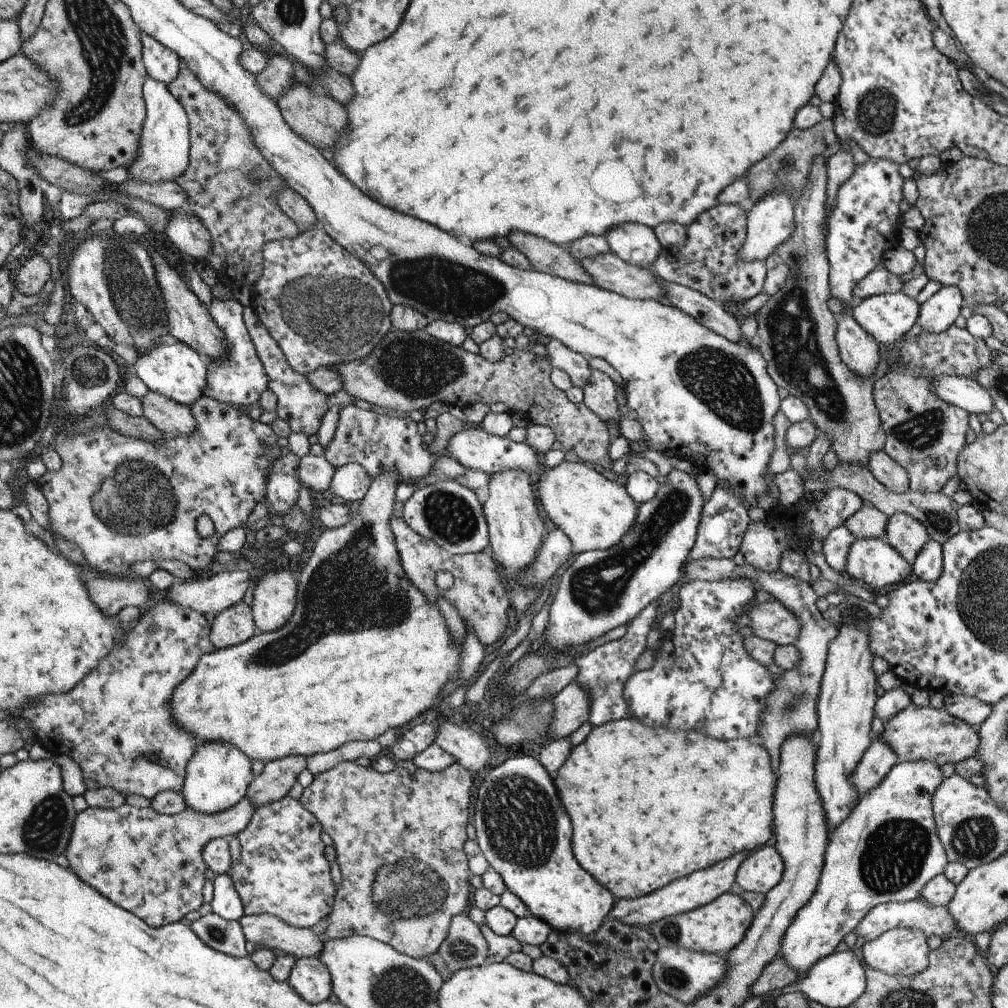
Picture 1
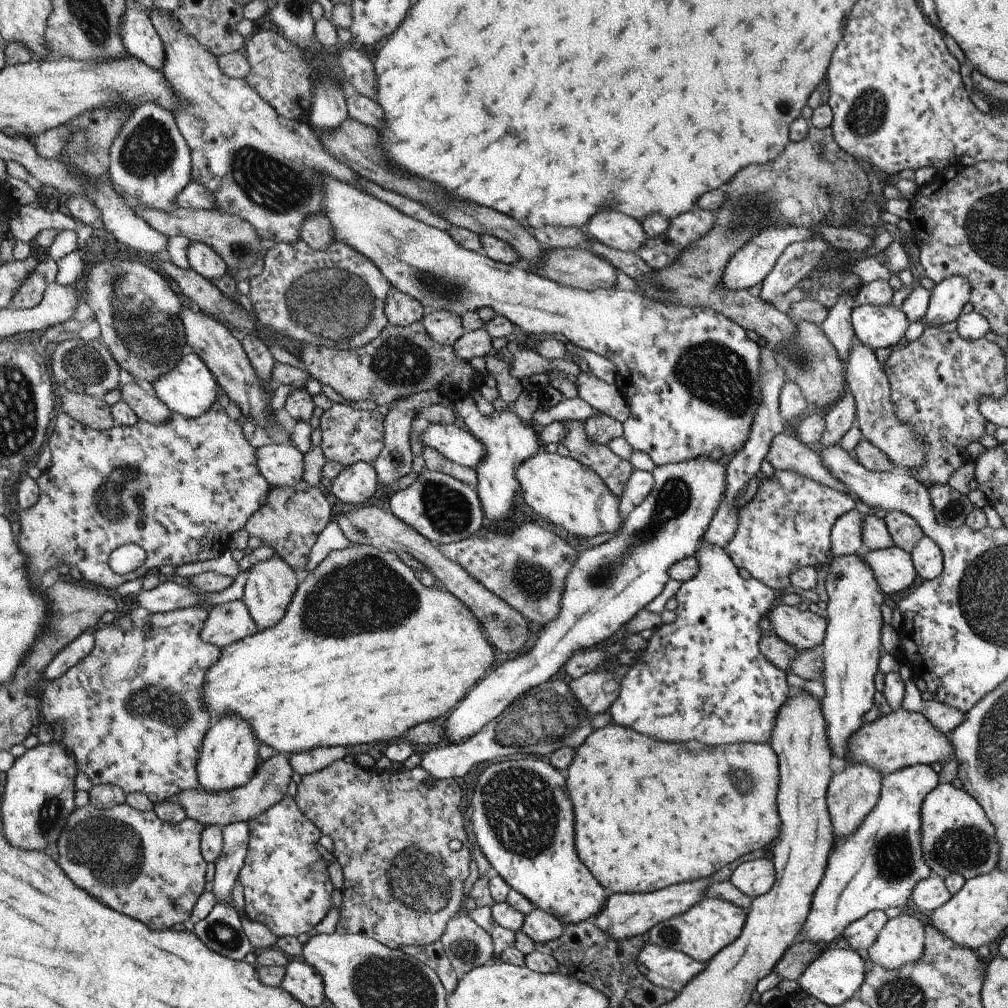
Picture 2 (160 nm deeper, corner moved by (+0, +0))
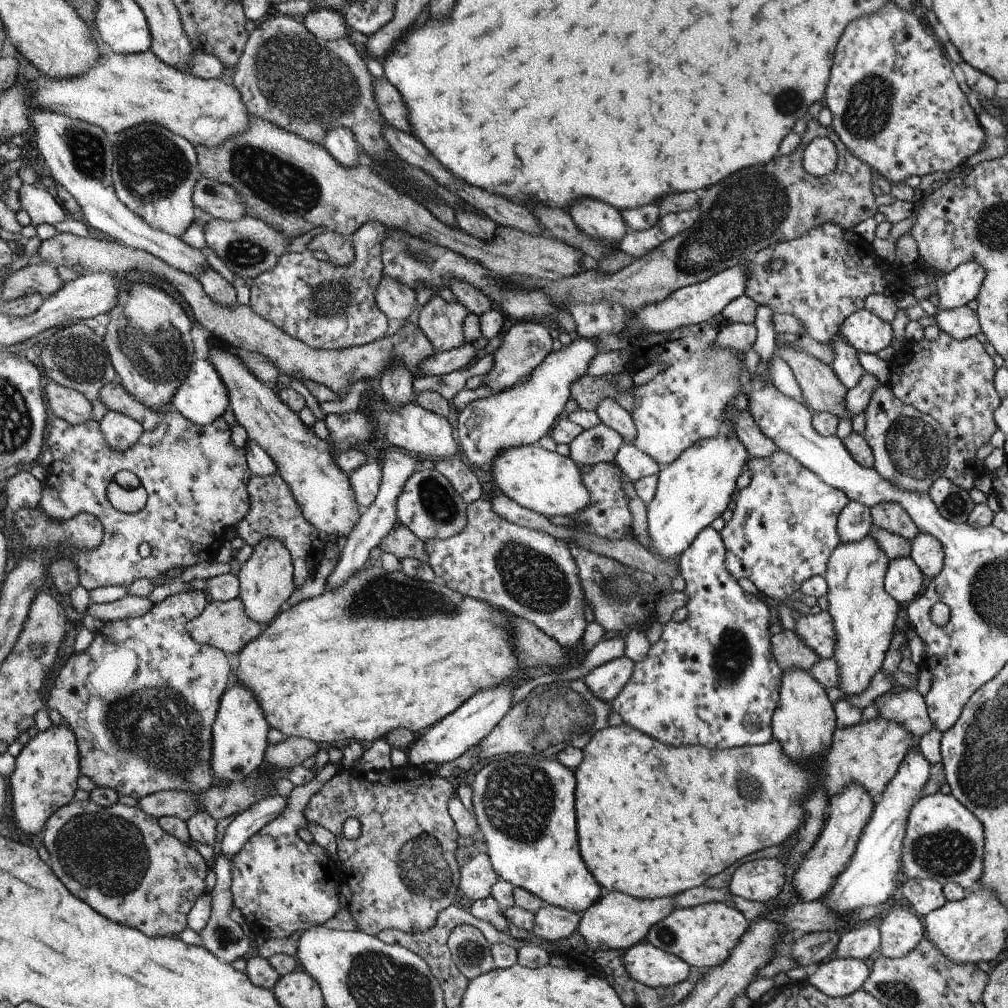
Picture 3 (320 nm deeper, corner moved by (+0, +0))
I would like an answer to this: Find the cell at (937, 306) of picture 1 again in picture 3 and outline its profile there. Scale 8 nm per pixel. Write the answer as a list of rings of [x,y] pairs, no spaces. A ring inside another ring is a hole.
[[[966,261],[936,278],[940,309],[958,308],[976,299],[985,276],[985,270],[978,261]]]

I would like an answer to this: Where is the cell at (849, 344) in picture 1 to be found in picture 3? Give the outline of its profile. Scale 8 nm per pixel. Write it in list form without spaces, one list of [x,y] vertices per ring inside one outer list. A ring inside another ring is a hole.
[[[880,384],[868,403],[866,412],[866,428],[864,438],[873,452],[873,467],[884,480],[903,491],[928,495],[929,490],[938,477],[944,476],[948,467],[949,438],[943,426],[929,414],[918,413],[912,405],[905,405],[898,400],[888,384]]]

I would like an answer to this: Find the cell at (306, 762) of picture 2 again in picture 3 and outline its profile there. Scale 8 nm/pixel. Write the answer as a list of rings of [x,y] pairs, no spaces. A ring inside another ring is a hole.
[[[289,736],[280,742],[270,744],[265,750],[265,760],[278,770],[288,772],[319,750],[321,749],[309,738]]]

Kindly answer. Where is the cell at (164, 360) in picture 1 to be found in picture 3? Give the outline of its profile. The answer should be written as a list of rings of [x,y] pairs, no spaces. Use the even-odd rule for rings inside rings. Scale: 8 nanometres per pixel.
[[[197,360],[171,401],[174,409],[197,425],[220,419],[230,405],[230,392],[221,373],[208,360]]]

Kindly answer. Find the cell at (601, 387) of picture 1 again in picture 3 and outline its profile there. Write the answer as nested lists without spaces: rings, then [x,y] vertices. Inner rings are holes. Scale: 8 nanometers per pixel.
[[[600,423],[582,431],[572,440],[569,457],[580,468],[588,468],[596,463],[615,463],[616,453],[623,444],[624,439],[619,432]]]

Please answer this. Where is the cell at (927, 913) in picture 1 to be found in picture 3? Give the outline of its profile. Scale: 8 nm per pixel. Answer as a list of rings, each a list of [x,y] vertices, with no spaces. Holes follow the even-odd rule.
[[[864,924],[858,930],[840,933],[836,954],[840,958],[866,960],[881,948],[879,928],[873,924]]]

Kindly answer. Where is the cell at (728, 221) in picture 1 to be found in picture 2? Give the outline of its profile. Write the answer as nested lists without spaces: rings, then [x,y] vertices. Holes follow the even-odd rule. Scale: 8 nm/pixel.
[[[694,207],[669,219],[669,228],[660,236],[648,237],[636,254],[651,269],[666,268],[675,256],[690,243],[704,236],[713,225],[713,211]]]

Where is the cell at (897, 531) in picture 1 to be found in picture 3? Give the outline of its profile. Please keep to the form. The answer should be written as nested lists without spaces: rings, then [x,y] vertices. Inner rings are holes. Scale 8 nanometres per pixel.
[[[897,502],[875,504],[870,510],[873,524],[876,527],[911,541],[919,533],[919,528],[914,524],[908,512]]]

